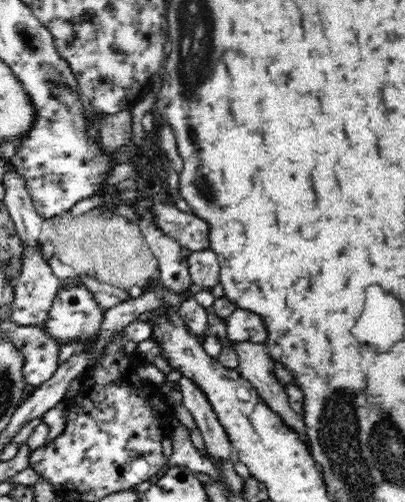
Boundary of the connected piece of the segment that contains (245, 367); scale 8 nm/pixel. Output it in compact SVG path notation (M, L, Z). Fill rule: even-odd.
M253 342L230 345L238 354L237 369L240 375L257 389L259 397L273 410L273 413L281 416L293 431L301 435L310 452L304 418L291 409L284 386L273 372L274 360L270 357L267 345Z

